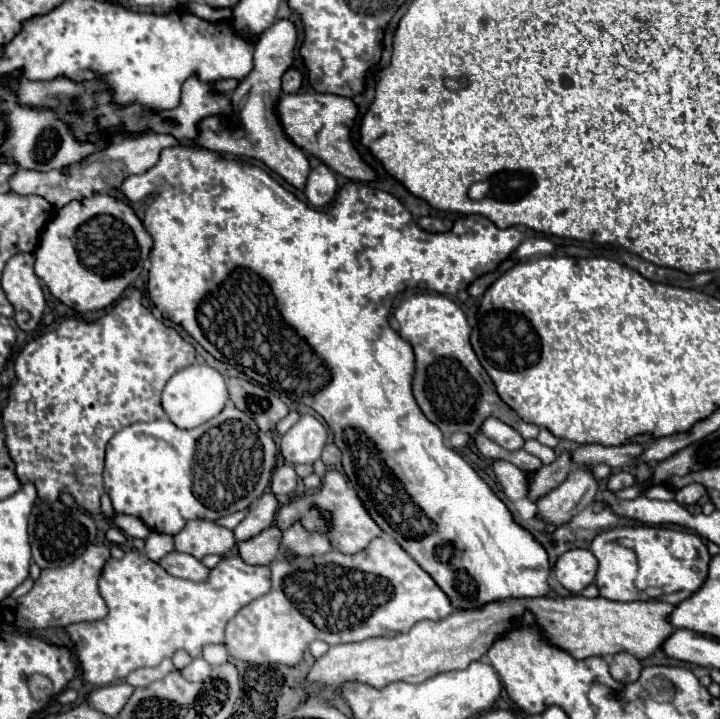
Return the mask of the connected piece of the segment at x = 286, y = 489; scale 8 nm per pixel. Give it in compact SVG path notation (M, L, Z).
M281 466L273 472L273 478L271 478L273 494L287 496L287 494L295 492L295 488L297 488L297 474L295 474L293 466Z

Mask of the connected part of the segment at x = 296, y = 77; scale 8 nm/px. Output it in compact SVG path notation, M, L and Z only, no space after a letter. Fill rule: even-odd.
M289 68L285 74L283 74L283 92L285 94L293 94L301 88L301 82L303 82L303 74L297 70L297 68Z

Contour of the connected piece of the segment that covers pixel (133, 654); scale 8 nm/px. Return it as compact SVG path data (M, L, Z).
M131 550L123 558L109 558L99 578L99 592L109 606L109 614L97 622L69 624L67 632L73 642L75 656L81 664L81 676L91 686L107 686L125 680L125 676L143 666L157 666L163 658L171 658L177 650L189 652L193 658L201 656L203 646L223 644L227 622L251 600L263 596L271 588L269 566L249 566L239 556L221 558L215 568L209 570L205 582L191 582L169 576L157 562L149 560L143 552Z

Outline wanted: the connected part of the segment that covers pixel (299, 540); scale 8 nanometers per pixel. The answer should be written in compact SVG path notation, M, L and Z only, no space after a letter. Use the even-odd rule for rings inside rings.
M295 522L289 530L283 532L281 540L281 556L283 552L291 548L297 556L317 556L331 552L329 536L323 532L307 532L301 522Z

